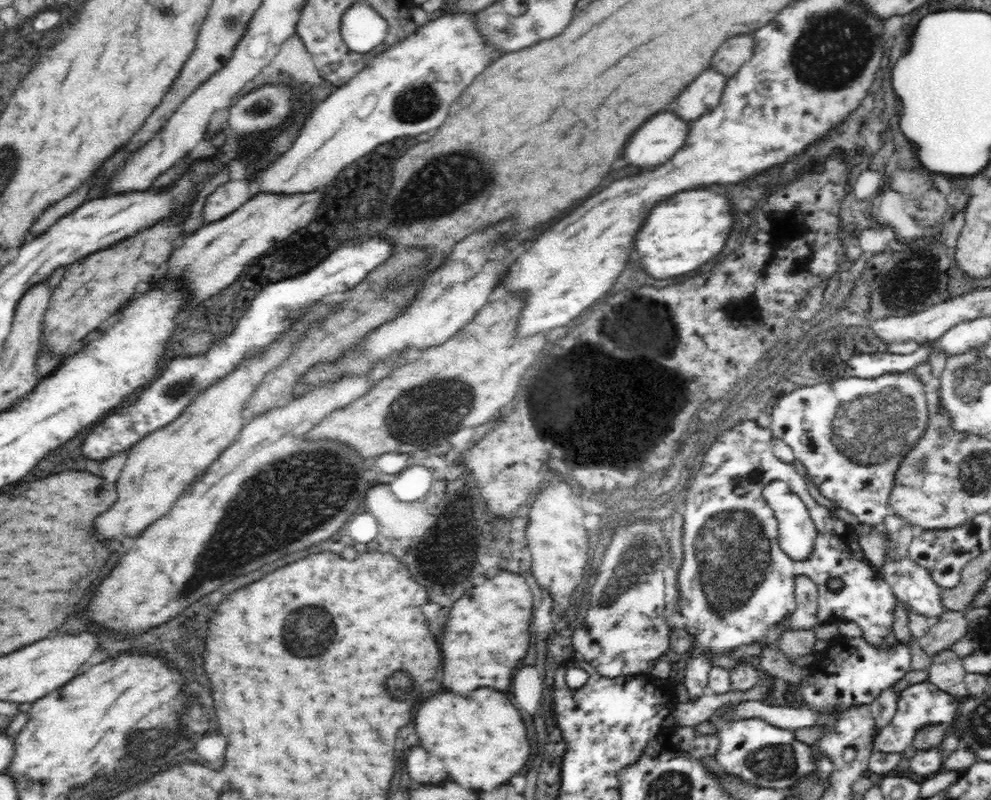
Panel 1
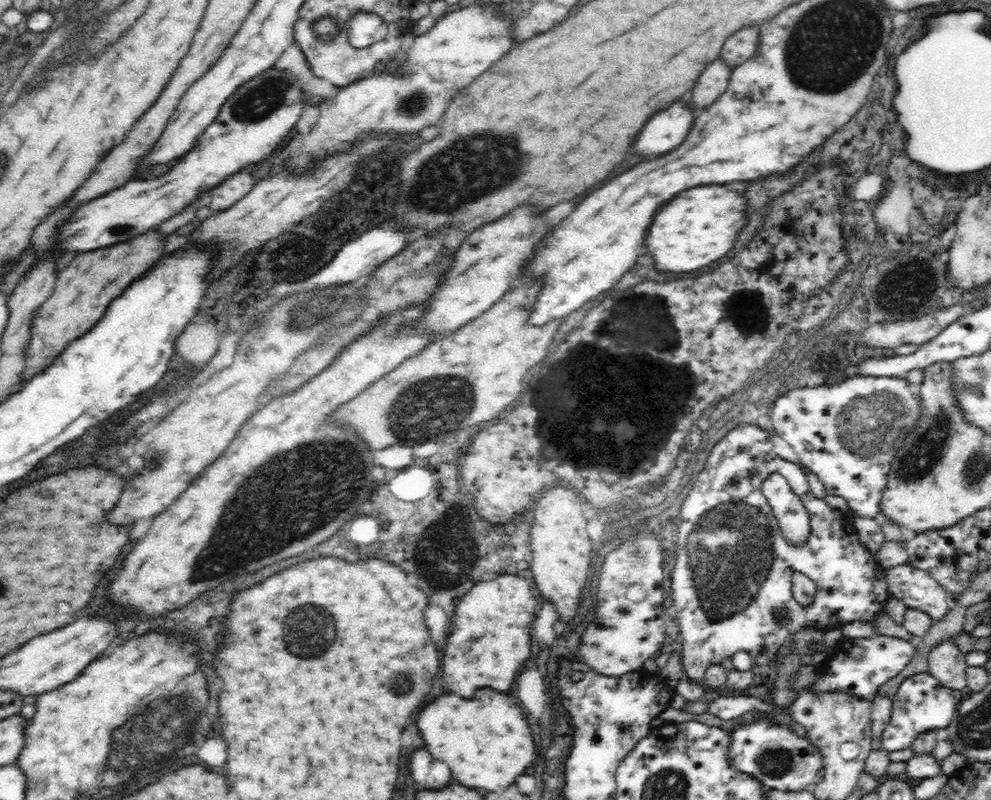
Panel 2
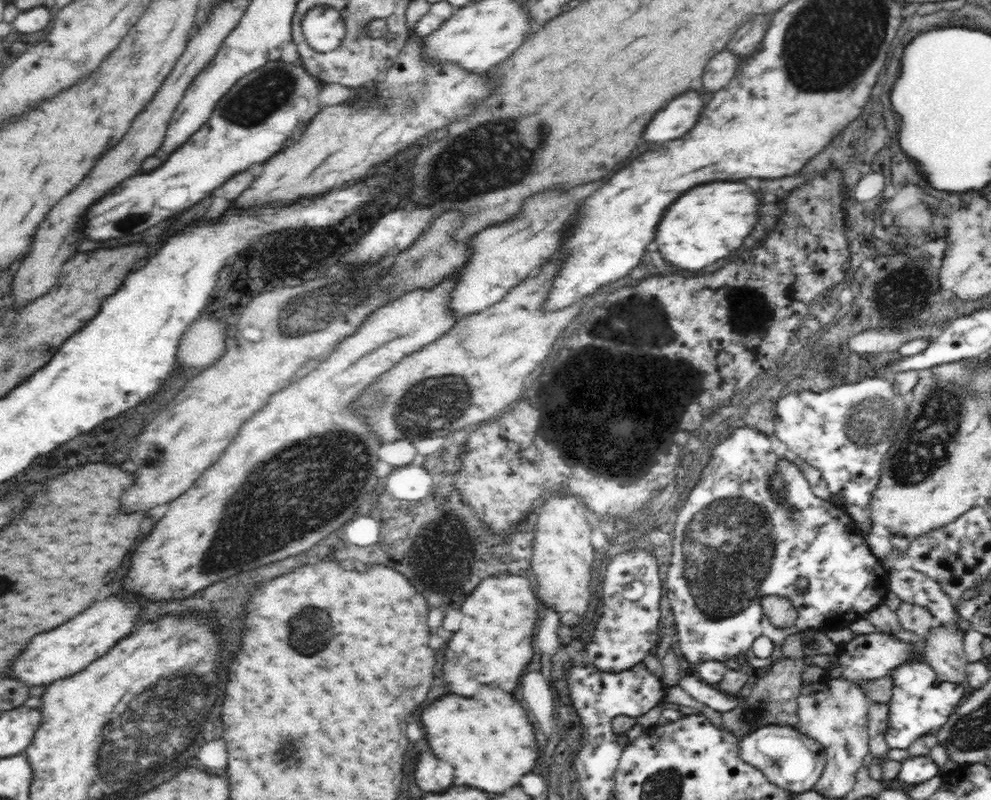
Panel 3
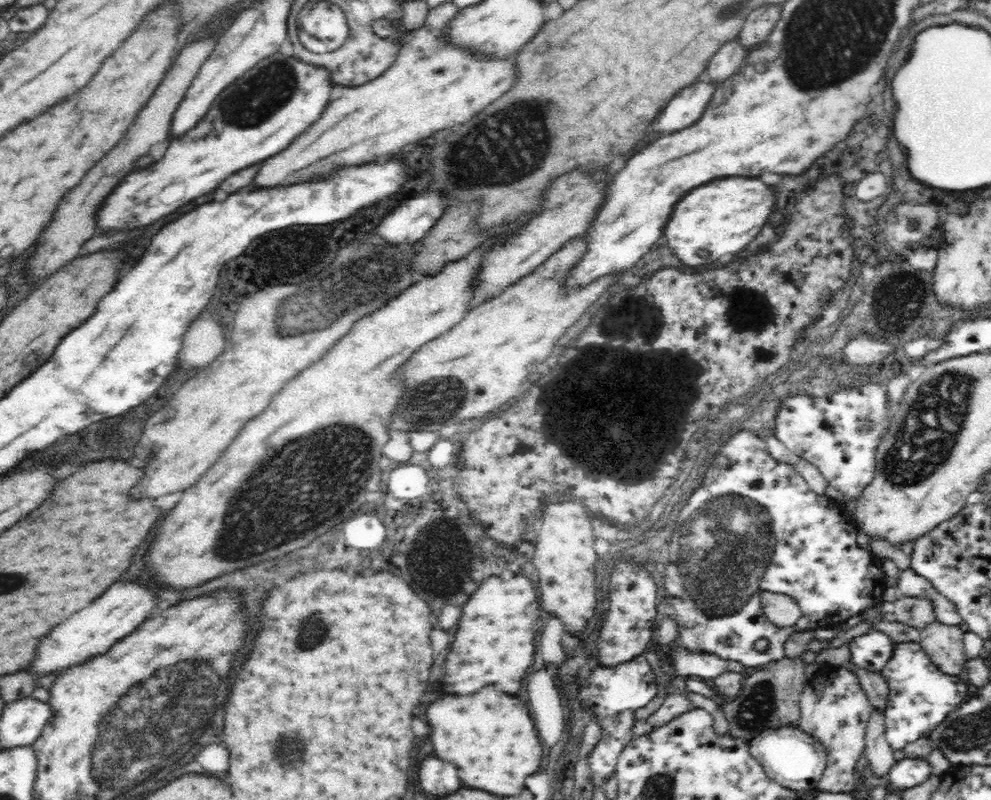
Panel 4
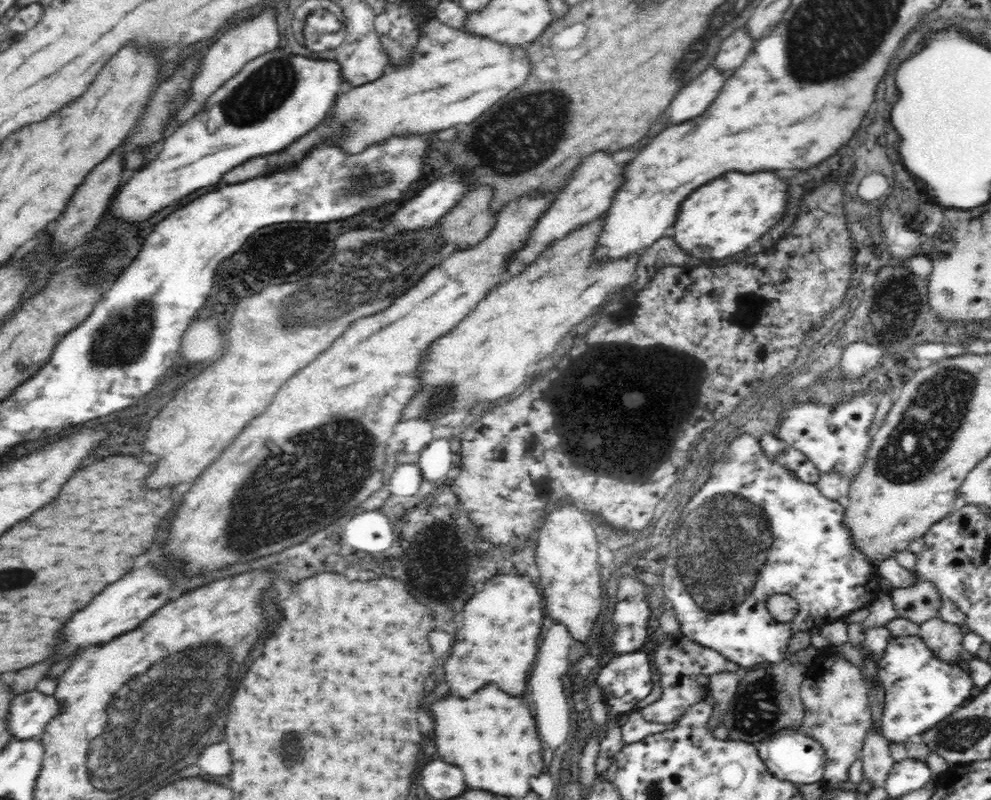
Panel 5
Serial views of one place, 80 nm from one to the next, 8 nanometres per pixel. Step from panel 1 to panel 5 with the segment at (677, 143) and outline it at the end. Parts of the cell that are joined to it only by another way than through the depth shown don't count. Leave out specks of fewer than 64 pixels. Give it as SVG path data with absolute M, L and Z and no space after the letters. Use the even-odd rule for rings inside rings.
M708 68L704 74L694 78L688 86L676 94L672 106L668 108L668 122L686 122L688 118L700 116L720 92L722 84L730 74L722 73L718 69Z

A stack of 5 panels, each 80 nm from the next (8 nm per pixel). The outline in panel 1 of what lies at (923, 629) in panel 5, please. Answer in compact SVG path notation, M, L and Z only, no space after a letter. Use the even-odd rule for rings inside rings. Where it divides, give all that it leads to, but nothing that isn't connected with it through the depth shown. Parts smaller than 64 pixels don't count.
M948 649L932 657L931 665L928 682L956 697L960 703L970 698L965 682L967 673L964 671L962 658Z

